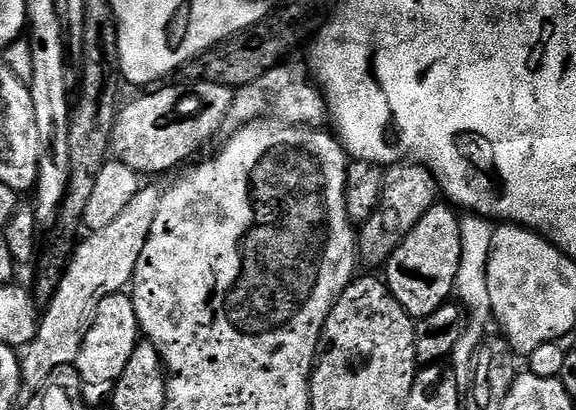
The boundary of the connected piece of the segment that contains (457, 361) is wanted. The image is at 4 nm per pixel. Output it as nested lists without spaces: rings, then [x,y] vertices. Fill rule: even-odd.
[[[469,213],[461,219],[461,260],[455,295],[460,306],[465,309],[467,322],[463,337],[459,337],[459,345],[455,345],[451,356],[452,366],[457,369],[468,368],[478,345],[482,339],[486,338],[485,326],[493,319],[491,292],[487,289],[487,261],[491,253],[491,237],[494,230],[494,224],[480,215]]]

